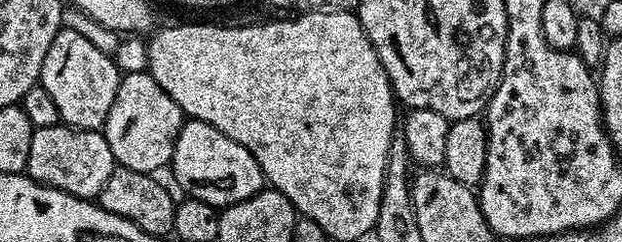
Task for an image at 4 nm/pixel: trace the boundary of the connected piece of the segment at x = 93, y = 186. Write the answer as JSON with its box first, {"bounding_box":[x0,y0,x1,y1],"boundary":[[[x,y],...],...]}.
{"bounding_box":[25,123,116,199],"boundary":[[[59,123],[56,127],[35,129],[32,143],[28,147],[28,163],[25,174],[33,181],[39,181],[41,185],[59,189],[68,195],[96,199],[100,195],[104,183],[108,183],[108,175],[112,175],[115,168],[116,162],[112,155],[112,147],[108,147],[105,132],[97,129],[73,129],[71,125]]]}

